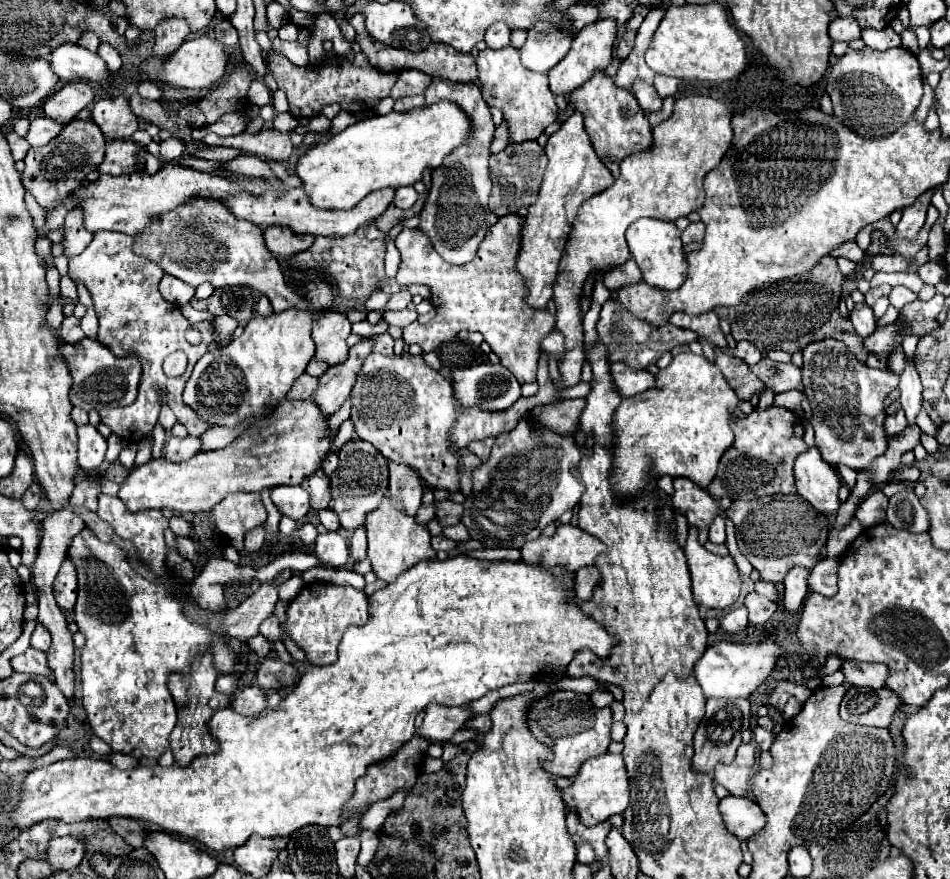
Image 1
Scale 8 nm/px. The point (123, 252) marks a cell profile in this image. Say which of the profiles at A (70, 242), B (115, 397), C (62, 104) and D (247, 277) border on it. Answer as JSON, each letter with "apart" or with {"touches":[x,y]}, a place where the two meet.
{"A":{"touches":[84,249]},"B":{"touches":[122,358]},"C":"apart","D":{"touches":[146,258]}}

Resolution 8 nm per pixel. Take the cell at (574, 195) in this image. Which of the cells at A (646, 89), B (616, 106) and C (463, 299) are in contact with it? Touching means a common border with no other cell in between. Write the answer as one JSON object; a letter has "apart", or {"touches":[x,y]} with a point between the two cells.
{"A":"apart","B":{"touches":[592,145]},"C":{"touches":[521,274]}}

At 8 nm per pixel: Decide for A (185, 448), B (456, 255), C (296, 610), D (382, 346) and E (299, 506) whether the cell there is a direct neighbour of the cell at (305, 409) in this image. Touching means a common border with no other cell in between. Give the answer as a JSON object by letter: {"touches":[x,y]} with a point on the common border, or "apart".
{"A":{"touches":[180,461]},"B":"apart","C":"apart","D":"apart","E":{"touches":[285,484]}}

